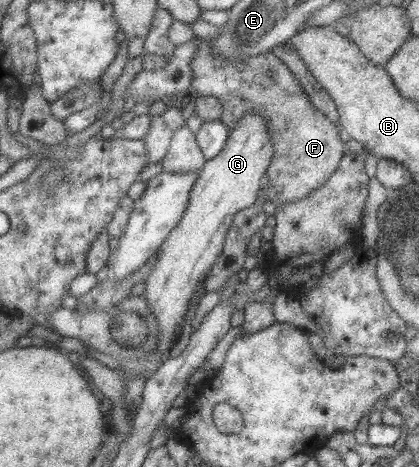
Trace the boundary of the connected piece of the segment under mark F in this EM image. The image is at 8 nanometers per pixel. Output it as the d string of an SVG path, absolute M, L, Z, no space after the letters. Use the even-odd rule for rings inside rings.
M197 39L197 53L191 57L190 70L192 75L189 91L194 95L213 96L222 105L221 120L228 131L236 124L236 121L249 112L257 112L265 121L274 152L267 166L261 191L264 200L270 200L273 205L286 204L309 195L311 191L319 188L339 165L341 156L346 152L338 127L324 116L311 102L304 90L299 85L289 68L270 52L259 54L251 59L239 59L239 61L225 61L211 55L209 43Z

